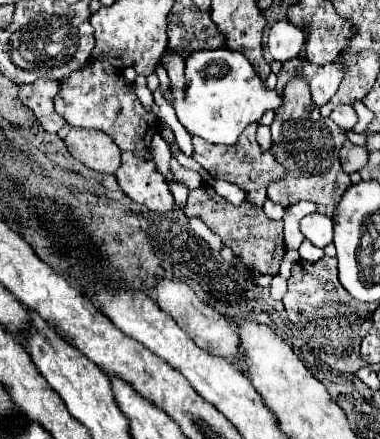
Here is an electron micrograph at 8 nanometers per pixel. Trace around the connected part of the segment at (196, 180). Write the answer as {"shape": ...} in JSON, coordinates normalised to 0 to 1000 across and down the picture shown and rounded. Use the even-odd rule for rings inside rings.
{"shape":[[[453,358],[453,367],[447,367],[447,385],[453,385],[458,403],[463,403],[468,412],[489,417],[500,431],[516,431],[516,426],[526,426],[526,417],[532,417],[532,403],[526,403],[516,390],[500,390],[500,385],[489,385],[489,380],[468,376],[463,358]]]}

